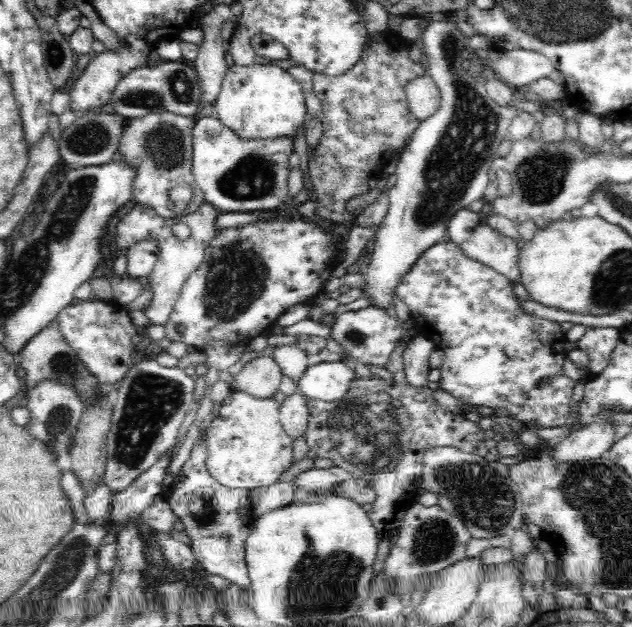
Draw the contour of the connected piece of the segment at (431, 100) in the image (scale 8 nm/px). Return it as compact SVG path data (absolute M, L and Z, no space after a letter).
M430 74L411 79L405 87L410 112L419 120L424 121L440 109L440 90Z

